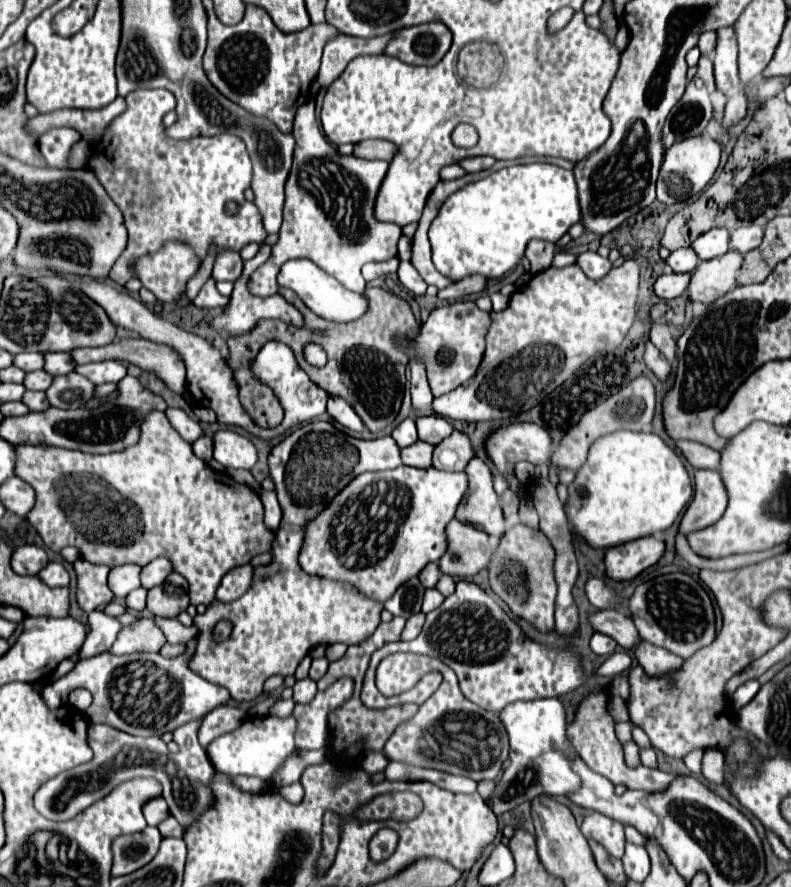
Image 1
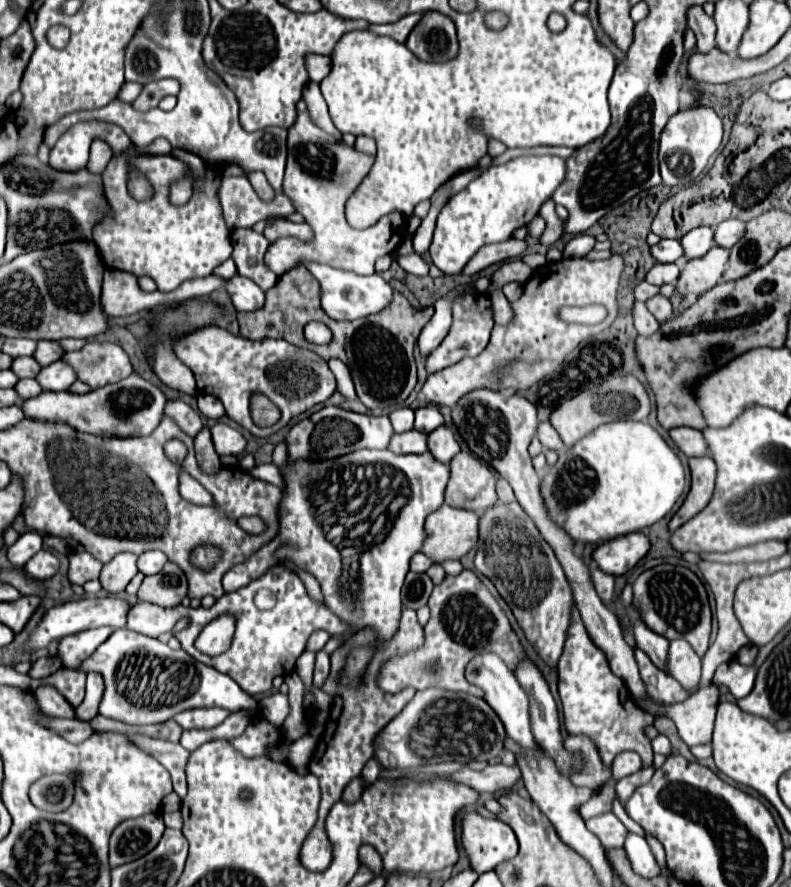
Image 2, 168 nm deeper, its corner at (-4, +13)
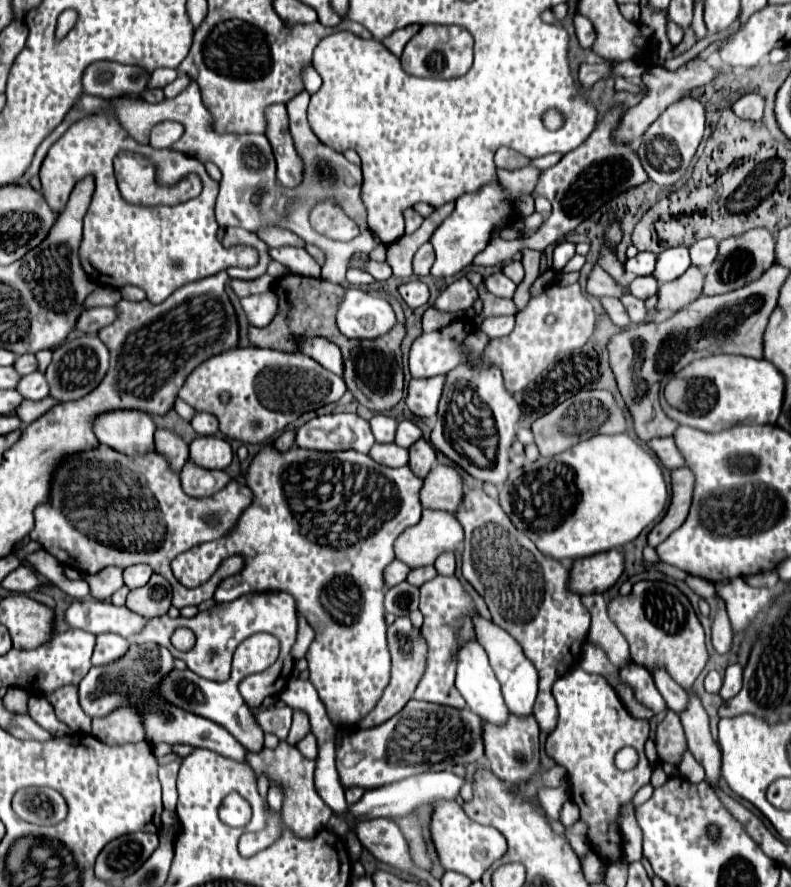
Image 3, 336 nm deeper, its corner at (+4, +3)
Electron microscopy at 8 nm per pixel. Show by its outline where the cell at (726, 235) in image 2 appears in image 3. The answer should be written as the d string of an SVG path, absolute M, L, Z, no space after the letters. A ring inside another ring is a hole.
M700 239L690 247L690 261L694 267L708 267L714 257L718 255L718 241L714 239Z

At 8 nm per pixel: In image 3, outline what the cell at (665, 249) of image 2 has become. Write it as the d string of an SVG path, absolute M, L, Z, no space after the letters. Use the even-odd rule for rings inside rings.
M638 253L636 257L632 257L624 263L624 269L626 269L626 273L640 277L640 275L652 275L654 265L656 265L654 253Z

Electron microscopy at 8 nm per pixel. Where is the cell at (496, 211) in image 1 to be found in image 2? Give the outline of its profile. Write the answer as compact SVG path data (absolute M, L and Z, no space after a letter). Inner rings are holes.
M506 147L506 151L528 149L524 157L516 157L504 165L490 167L480 177L468 183L458 195L454 195L438 215L434 241L430 245L430 255L434 265L446 275L460 273L468 259L484 245L504 243L512 239L512 233L526 227L538 213L540 207L552 199L554 191L566 179L566 161L558 155L532 155L530 149L536 147Z

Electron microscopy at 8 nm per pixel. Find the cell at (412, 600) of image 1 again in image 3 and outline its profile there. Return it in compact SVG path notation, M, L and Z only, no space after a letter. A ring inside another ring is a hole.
M406 581L390 587L384 595L384 609L396 617L418 609L418 587Z

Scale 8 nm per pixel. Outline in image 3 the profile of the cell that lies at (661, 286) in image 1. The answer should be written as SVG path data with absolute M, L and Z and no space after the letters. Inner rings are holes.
M652 275L648 277L636 277L632 283L630 283L630 293L638 299L648 299L652 295L656 295L658 291L658 281L654 281Z

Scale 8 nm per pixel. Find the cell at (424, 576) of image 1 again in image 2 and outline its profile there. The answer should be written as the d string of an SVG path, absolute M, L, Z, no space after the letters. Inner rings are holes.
M416 553L410 561L410 571L428 571L432 567L432 563L434 561L430 557L426 557L424 553Z

